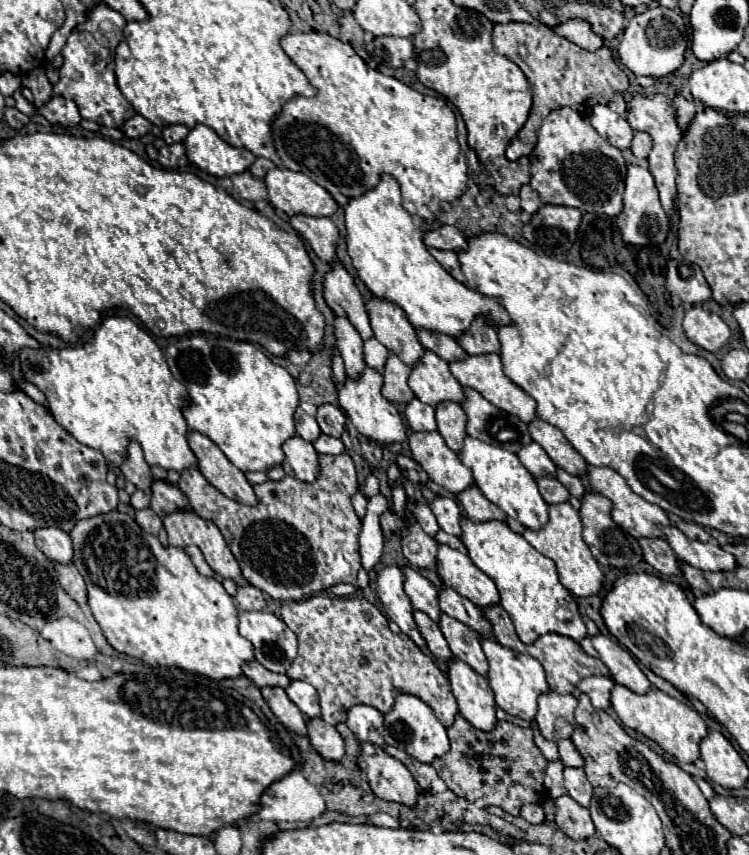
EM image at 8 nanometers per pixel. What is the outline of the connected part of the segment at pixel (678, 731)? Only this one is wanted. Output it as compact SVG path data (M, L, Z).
M618 683L612 689L610 703L612 703L612 709L616 711L618 719L626 727L630 727L630 729L642 733L644 737L652 739L654 743L658 743L664 749L664 753L672 755L678 763L694 763L696 759L700 759L698 745L708 735L708 727L706 727L704 719L698 715L698 711L692 709L690 705L666 695L664 691L660 691L656 687L650 689L646 695L638 695Z

